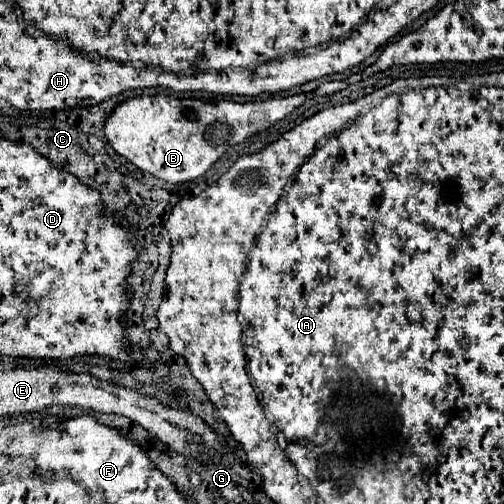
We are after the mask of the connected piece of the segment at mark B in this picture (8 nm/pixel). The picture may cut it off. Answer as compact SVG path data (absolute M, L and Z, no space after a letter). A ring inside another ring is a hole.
M170 95L132 97L122 101L104 123L104 135L112 149L166 183L186 183L202 177L230 145L268 129L266 121L280 121L296 107L294 97L274 97L268 101L200 101L174 99Z

